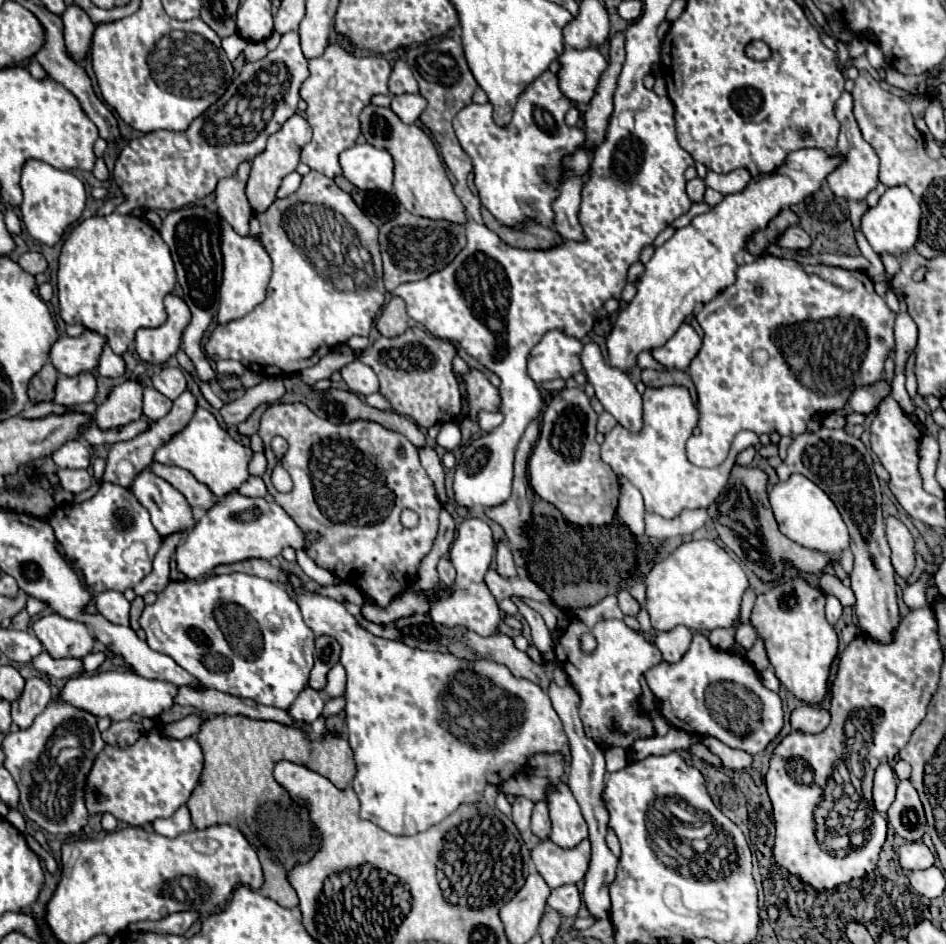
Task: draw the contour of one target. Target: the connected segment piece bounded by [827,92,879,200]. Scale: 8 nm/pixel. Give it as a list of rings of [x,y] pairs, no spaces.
[[[851,92],[841,94],[841,98],[837,100],[837,106],[835,106],[835,112],[841,122],[837,152],[845,154],[845,162],[833,174],[829,174],[827,182],[829,182],[829,188],[833,190],[835,196],[845,198],[845,200],[863,200],[879,184],[879,160],[877,160],[877,154],[873,152],[873,148],[869,148],[869,144],[863,140],[863,136],[859,132],[859,126],[853,116]]]

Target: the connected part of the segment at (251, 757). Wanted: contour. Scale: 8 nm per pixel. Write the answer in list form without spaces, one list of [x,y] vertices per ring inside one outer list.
[[[215,716],[201,724],[197,742],[201,750],[205,750],[205,768],[201,784],[197,784],[187,800],[193,826],[203,830],[209,826],[229,824],[251,836],[251,844],[259,854],[265,878],[259,894],[275,900],[283,908],[295,908],[295,892],[289,886],[285,872],[297,862],[311,858],[317,846],[315,828],[301,808],[295,808],[291,802],[287,806],[275,802],[273,766],[279,760],[289,760],[325,776],[337,788],[345,790],[349,788],[355,772],[353,752],[347,740],[327,736],[319,742],[311,742],[305,732],[285,728],[277,722],[245,720],[245,716]]]

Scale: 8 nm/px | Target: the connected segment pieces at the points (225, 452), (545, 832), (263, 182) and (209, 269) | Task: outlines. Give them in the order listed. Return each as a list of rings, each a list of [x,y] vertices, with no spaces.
[[[197,408],[189,424],[181,432],[177,432],[169,442],[159,446],[153,456],[153,460],[159,464],[165,464],[165,466],[175,464],[183,470],[189,470],[197,480],[207,484],[217,498],[235,492],[249,478],[247,464],[251,458],[253,458],[251,448],[245,448],[243,444],[235,442],[227,434],[227,430],[219,426],[217,418],[203,408]]]
[[[541,800],[533,808],[533,818],[531,818],[531,830],[537,834],[541,840],[545,840],[551,832],[551,818],[549,818],[549,808],[547,802]]]
[[[299,114],[291,116],[283,128],[279,132],[275,132],[269,140],[267,140],[267,148],[261,156],[257,156],[257,160],[251,162],[251,176],[249,176],[249,182],[247,182],[247,198],[249,198],[249,204],[251,208],[259,214],[259,212],[265,212],[273,200],[275,200],[275,192],[281,184],[281,180],[291,174],[297,164],[299,164],[299,154],[301,154],[301,148],[311,140],[311,128],[307,124],[307,120]]]
[[[185,206],[169,212],[161,220],[161,238],[171,248],[171,256],[177,270],[177,282],[183,288],[183,300],[189,306],[193,318],[181,336],[181,346],[191,358],[197,378],[201,382],[213,382],[217,372],[211,368],[207,354],[201,348],[203,334],[209,328],[213,316],[219,308],[219,286],[223,274],[223,256],[221,256],[221,214],[215,206]]]

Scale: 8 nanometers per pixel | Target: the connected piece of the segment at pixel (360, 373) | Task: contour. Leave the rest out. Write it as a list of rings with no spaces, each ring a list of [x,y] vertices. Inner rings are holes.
[[[359,360],[343,366],[341,376],[343,376],[345,384],[349,386],[349,390],[359,396],[367,396],[367,394],[373,394],[379,390],[377,374],[367,364],[361,364]]]

